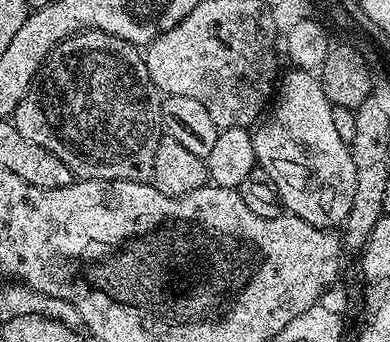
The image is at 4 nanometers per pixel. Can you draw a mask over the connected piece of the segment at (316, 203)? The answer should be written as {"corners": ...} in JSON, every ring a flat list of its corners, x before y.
{"corners":[[310,71,291,72,281,78,280,88,269,110,270,118,268,113,253,130,254,160,261,169,268,171,268,179,272,179,283,206,293,216,312,223,312,227,334,231,345,221,348,211,352,211,352,199,356,195,356,166,352,163,349,144,340,139,340,131,336,131,332,124,334,106,324,95,321,80]]}

